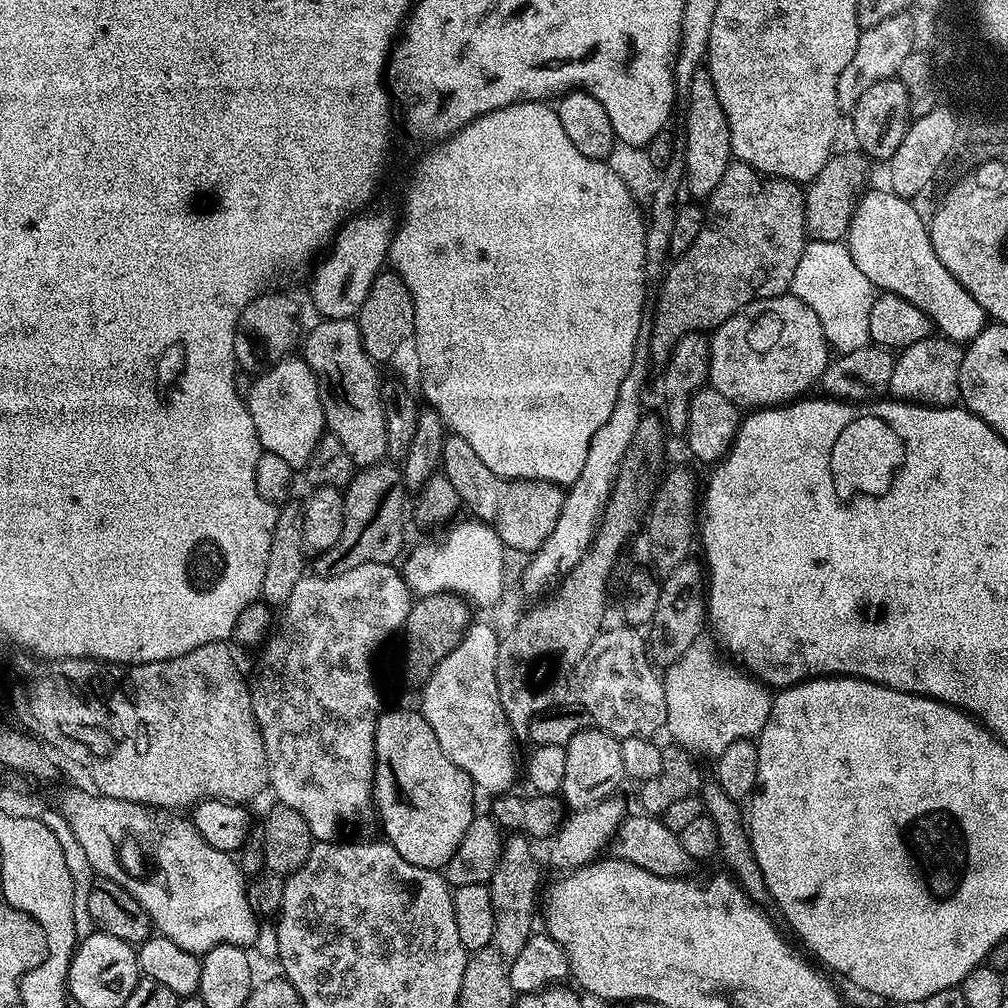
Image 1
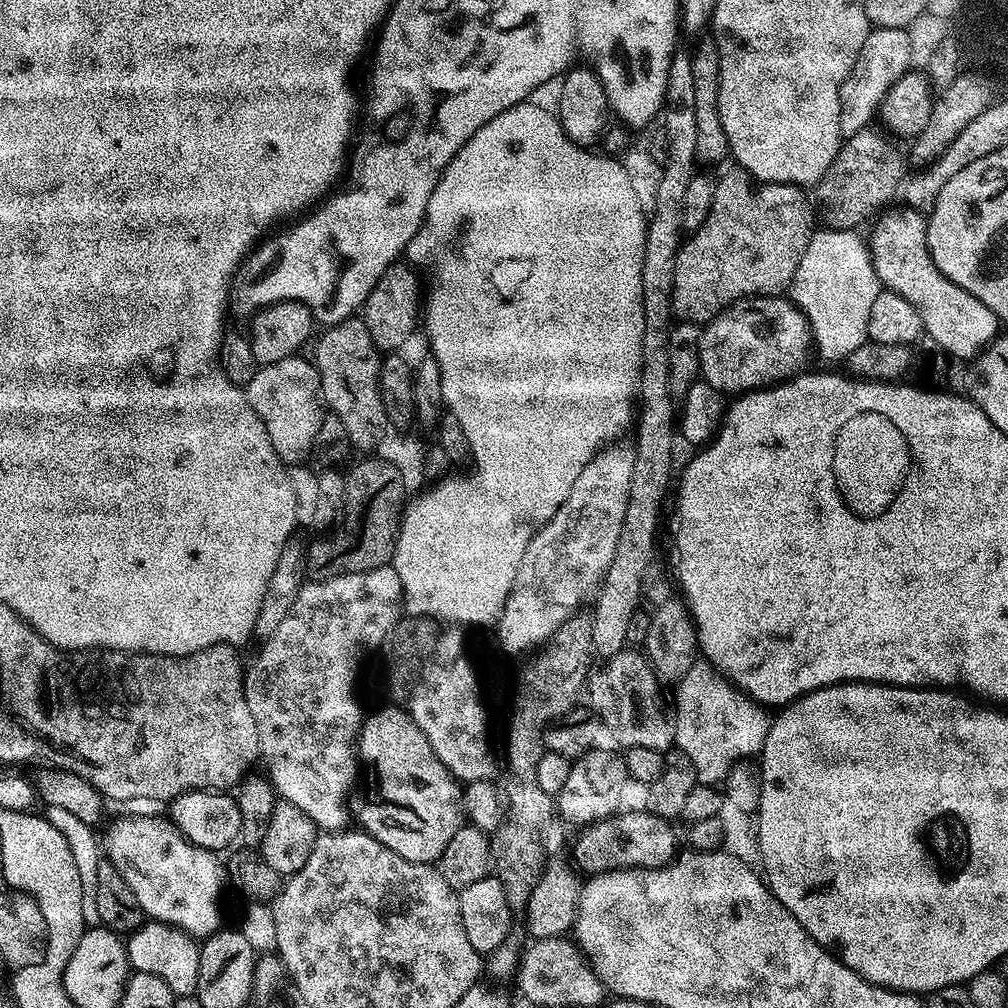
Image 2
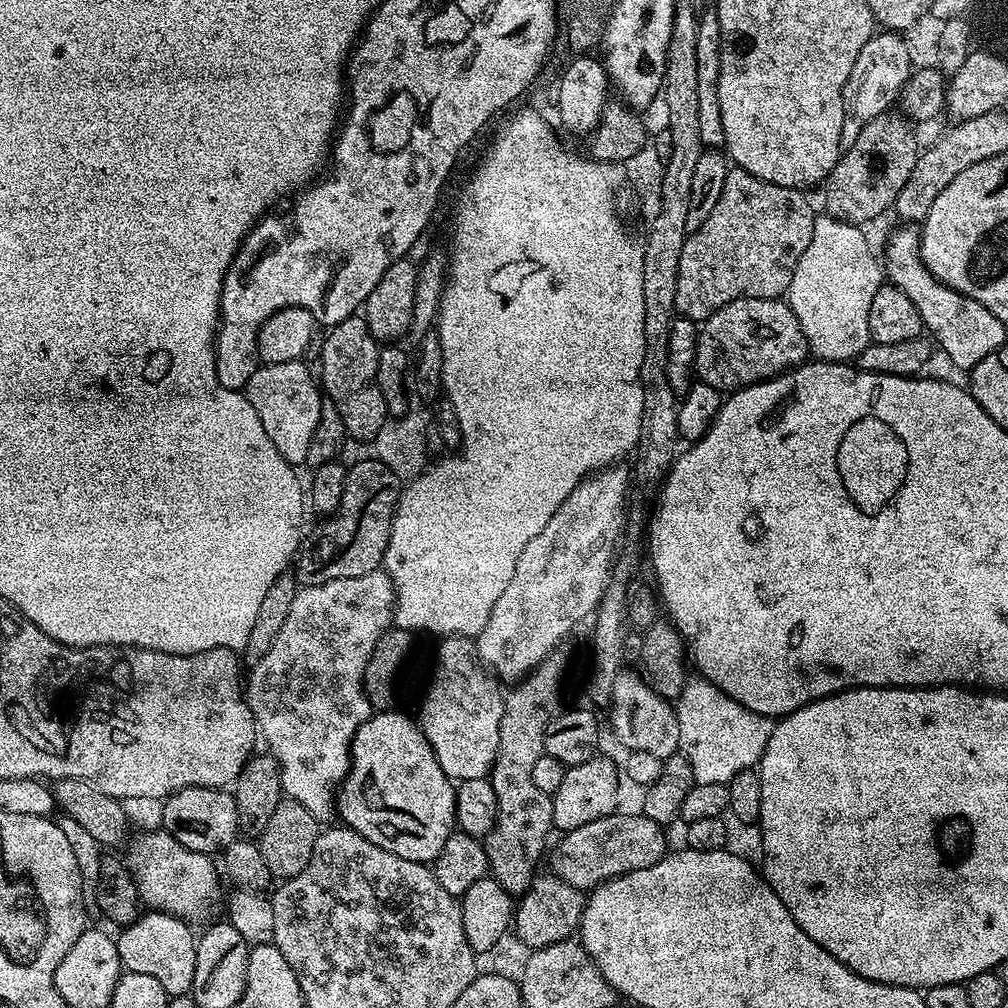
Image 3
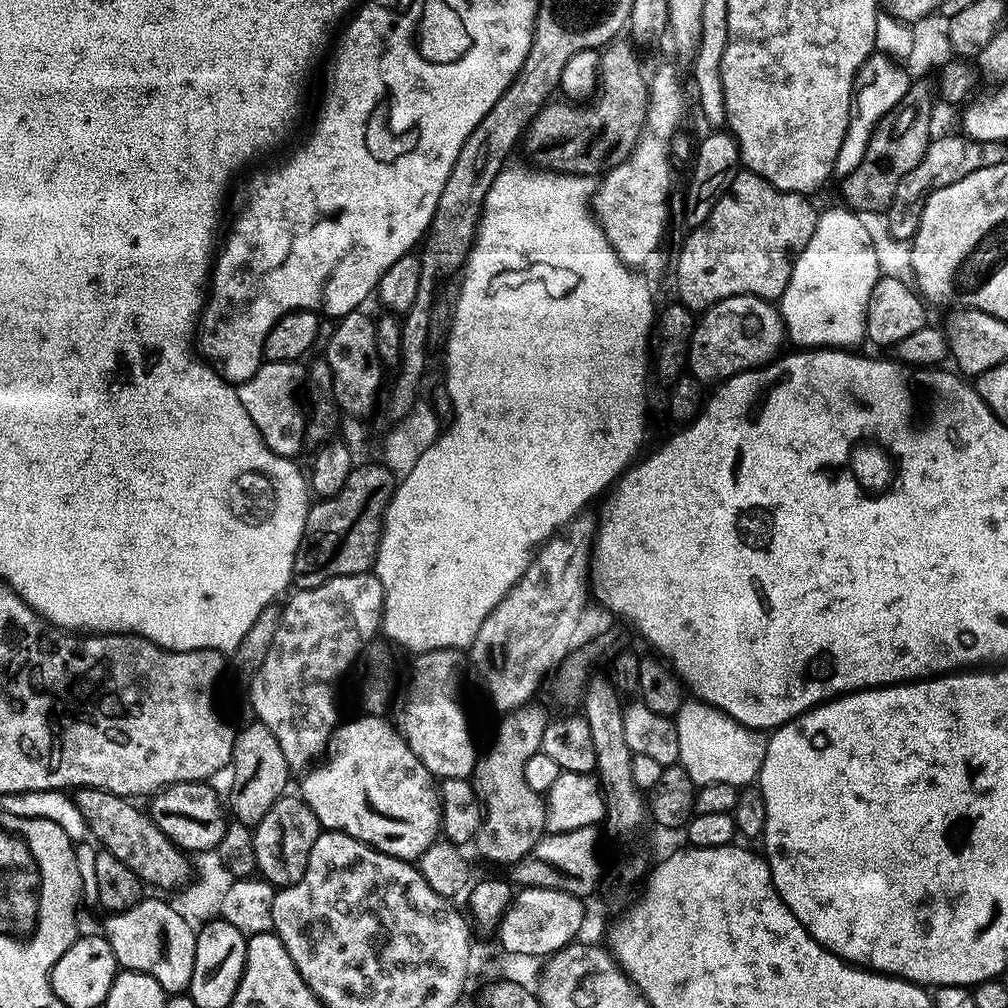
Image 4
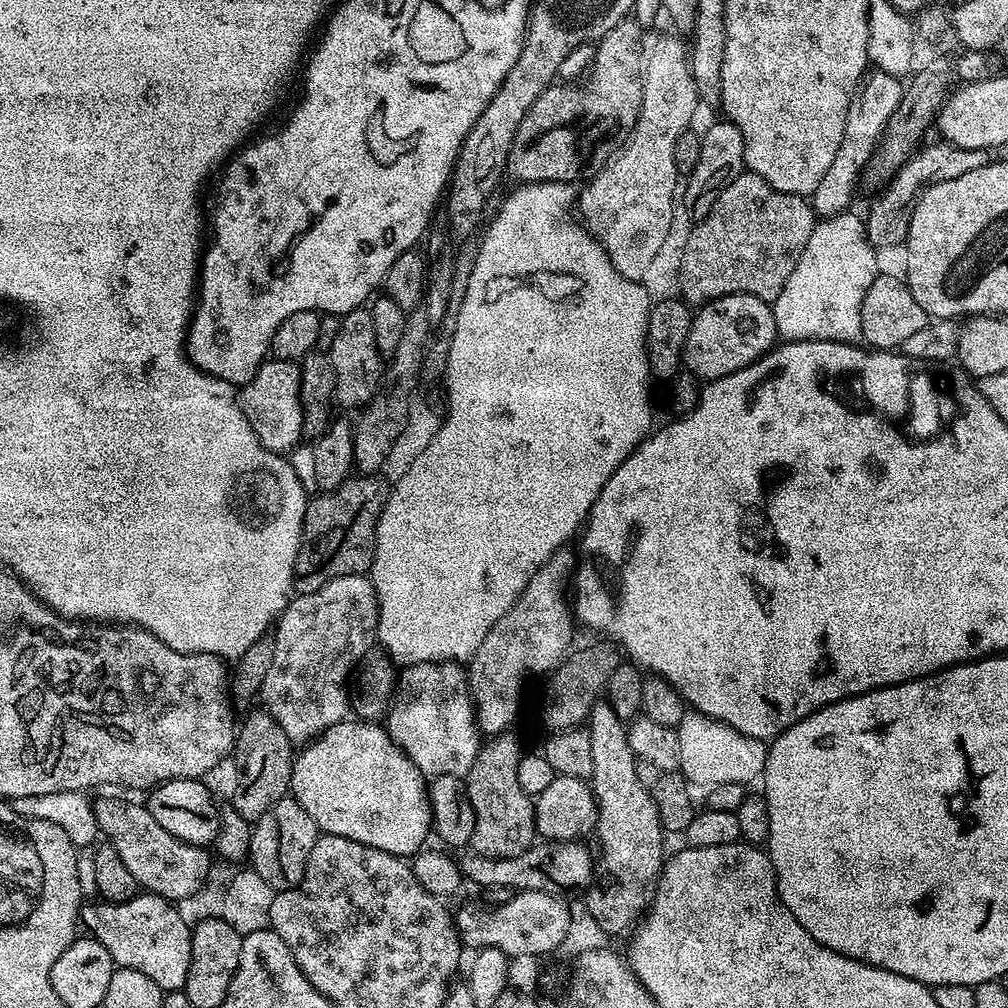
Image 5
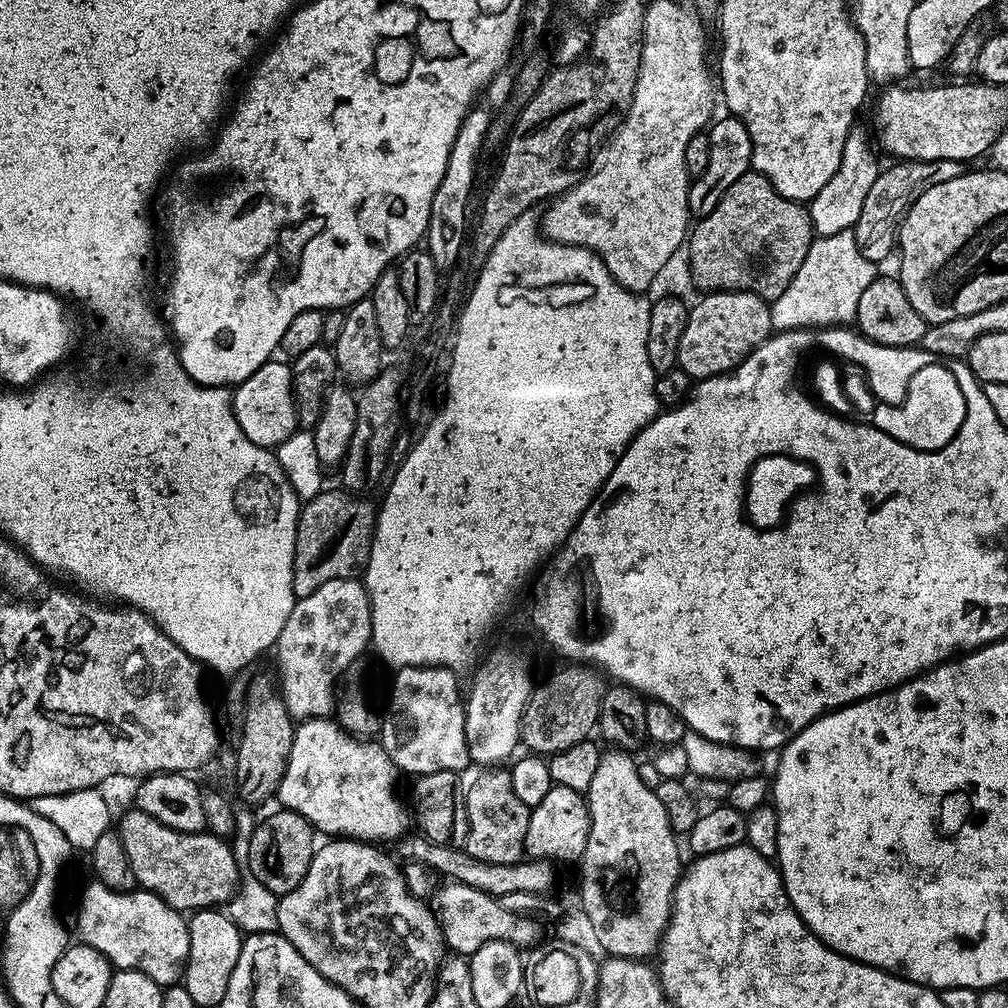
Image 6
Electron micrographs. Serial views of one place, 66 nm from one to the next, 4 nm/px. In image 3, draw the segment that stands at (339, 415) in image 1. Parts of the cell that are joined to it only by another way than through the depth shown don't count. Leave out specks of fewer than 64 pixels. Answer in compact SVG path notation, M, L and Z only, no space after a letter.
M360 314L347 316L342 322L331 325L325 332L328 333L325 334L324 345L320 348L320 372L318 368L323 395L335 406L338 414L342 414L342 422L346 426L349 437L372 441L389 419L388 408L384 404L380 387L376 381L378 358L380 357L378 341L370 334L368 324Z

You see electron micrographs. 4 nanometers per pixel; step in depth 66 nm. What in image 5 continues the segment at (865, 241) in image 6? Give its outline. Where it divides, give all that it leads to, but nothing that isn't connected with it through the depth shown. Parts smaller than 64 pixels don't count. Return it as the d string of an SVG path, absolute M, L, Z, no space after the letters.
M947 142L939 143L932 144L929 148L921 147L898 169L880 192L882 194L872 208L872 224L880 228L886 243L903 245L907 241L908 221L912 219L912 209L925 188L938 182L950 182L950 178L962 178L962 174L970 174L970 170L978 170L990 162L990 152L987 148L953 148Z

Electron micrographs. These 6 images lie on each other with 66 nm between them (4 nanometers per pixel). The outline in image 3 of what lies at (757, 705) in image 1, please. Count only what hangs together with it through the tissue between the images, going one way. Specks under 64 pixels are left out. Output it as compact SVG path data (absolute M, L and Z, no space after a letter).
M703 678L695 679L689 679L685 683L682 694L674 701L674 708L676 708L674 731L680 739L679 751L690 762L697 784L720 783L727 785L739 772L747 772L759 765L774 724L771 719L746 710L746 706L729 698L717 684L711 684L710 681Z

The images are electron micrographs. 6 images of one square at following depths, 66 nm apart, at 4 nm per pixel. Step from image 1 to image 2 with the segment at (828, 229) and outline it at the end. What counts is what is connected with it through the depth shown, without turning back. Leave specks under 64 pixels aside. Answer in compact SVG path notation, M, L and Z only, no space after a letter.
M867 128L847 137L835 155L834 161L815 185L814 196L816 192L818 218L819 221L821 218L824 222L822 224L827 229L855 229L858 227L856 225L872 214L877 215L878 208L883 209L895 192L897 195L903 183L906 171L904 172L901 156L892 145L872 131Z

